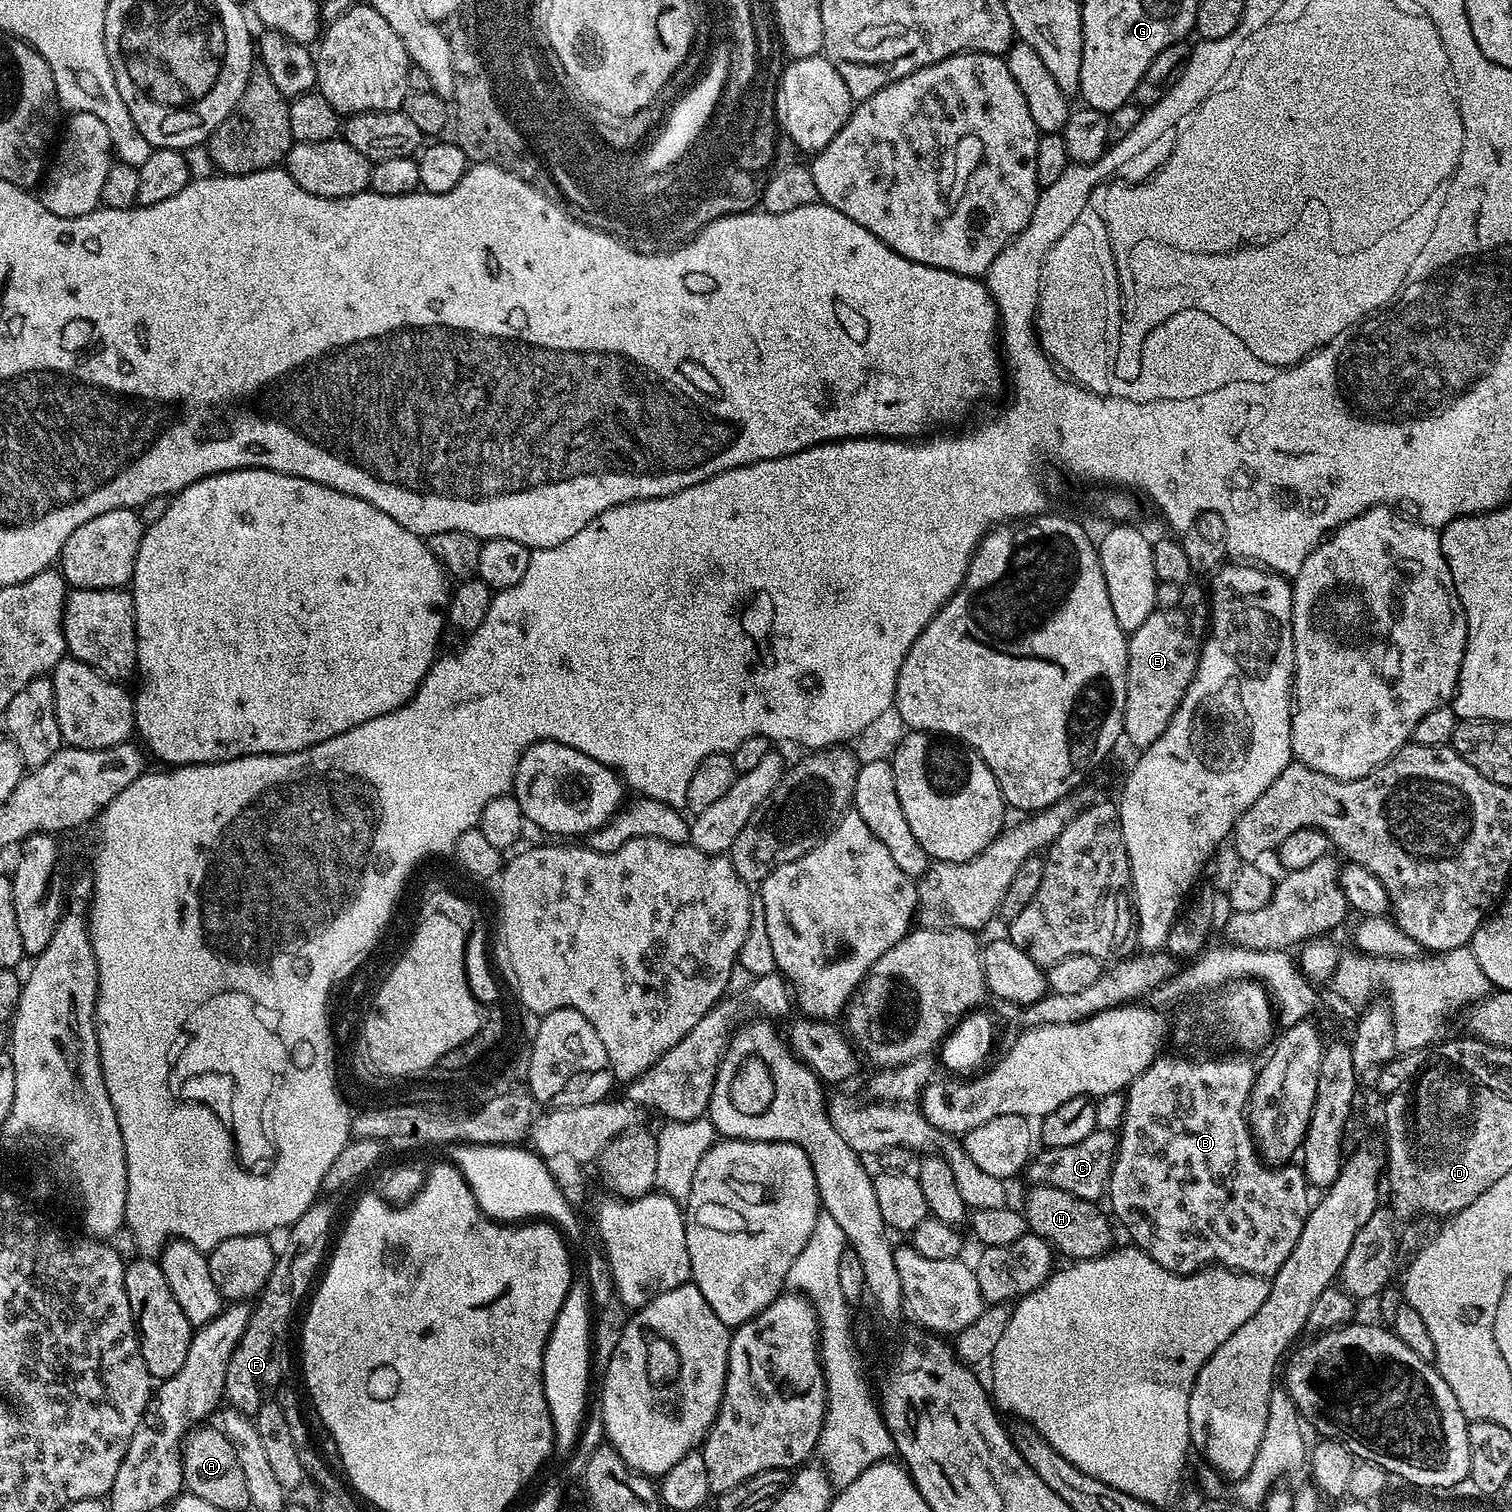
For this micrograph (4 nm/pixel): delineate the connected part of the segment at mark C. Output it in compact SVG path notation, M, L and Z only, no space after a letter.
M1097 1130L1090 1134L1090 1138L1082 1138L1082 1142L1074 1146L1044 1148L1041 1156L1033 1164L1031 1161L1027 1165L1026 1176L1032 1179L1033 1185L1049 1184L1083 1200L1099 1201L1105 1195L1108 1186L1108 1175L1112 1169L1112 1158L1116 1154L1117 1143L1116 1132Z

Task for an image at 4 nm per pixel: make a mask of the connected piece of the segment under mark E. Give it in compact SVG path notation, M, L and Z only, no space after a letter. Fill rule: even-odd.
M1183 607L1157 608L1128 636L1128 693L1126 694L1126 710L1124 711L1123 739L1129 740L1136 750L1148 748L1166 730L1170 718L1178 710L1190 682L1196 677L1200 661L1201 633L1196 633L1190 617L1184 613Z

